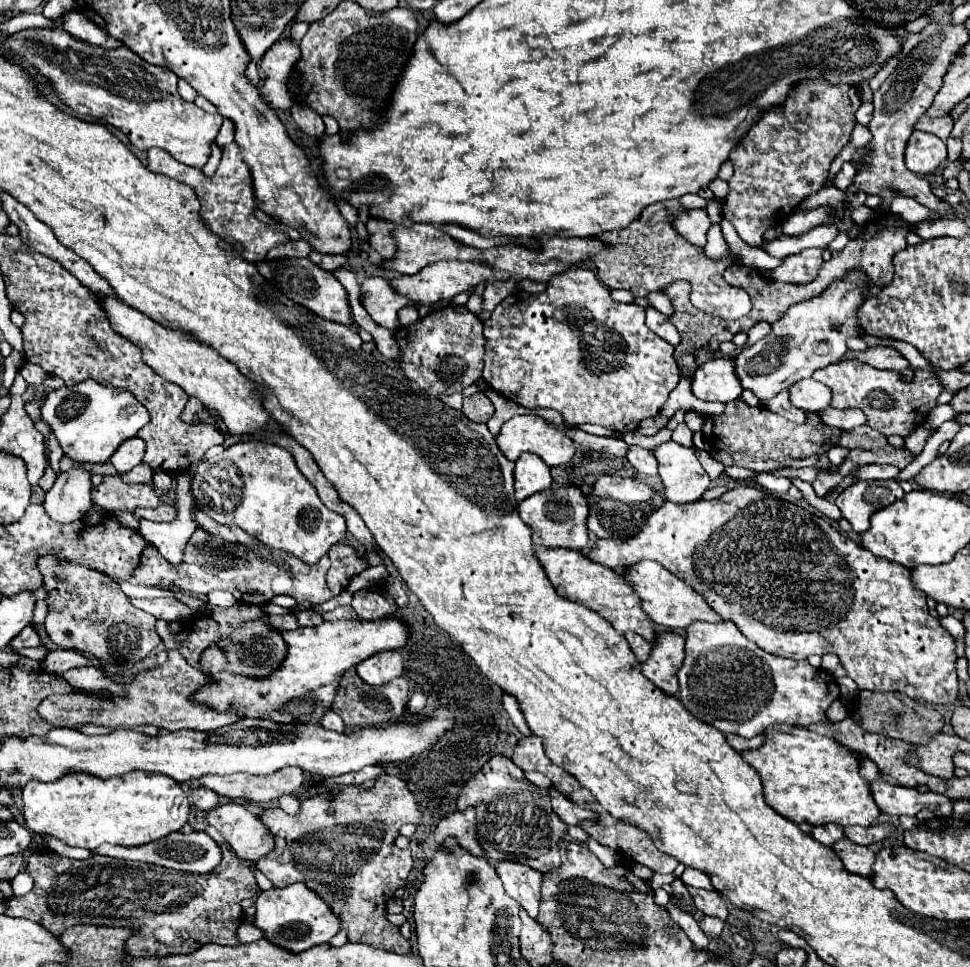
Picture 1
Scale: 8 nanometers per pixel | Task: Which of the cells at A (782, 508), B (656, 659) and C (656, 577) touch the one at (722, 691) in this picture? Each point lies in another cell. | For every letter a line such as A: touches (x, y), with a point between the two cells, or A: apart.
A: touches (759, 646)
B: touches (681, 666)
C: touches (702, 621)

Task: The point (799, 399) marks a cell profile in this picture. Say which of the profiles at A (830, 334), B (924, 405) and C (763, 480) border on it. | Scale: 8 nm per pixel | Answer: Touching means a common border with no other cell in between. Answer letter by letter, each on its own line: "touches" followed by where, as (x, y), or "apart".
A: touches (799, 380)
B: touches (827, 386)
C: apart

